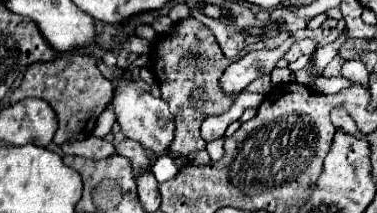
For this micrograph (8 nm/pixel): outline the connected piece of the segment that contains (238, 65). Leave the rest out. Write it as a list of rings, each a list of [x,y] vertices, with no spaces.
[[[290,36],[282,46],[275,49],[256,50],[248,52],[244,58],[232,62],[224,76],[222,76],[222,88],[226,94],[242,92],[244,86],[248,86],[262,74],[270,74],[277,62],[284,57],[284,53],[294,44],[294,38]]]

